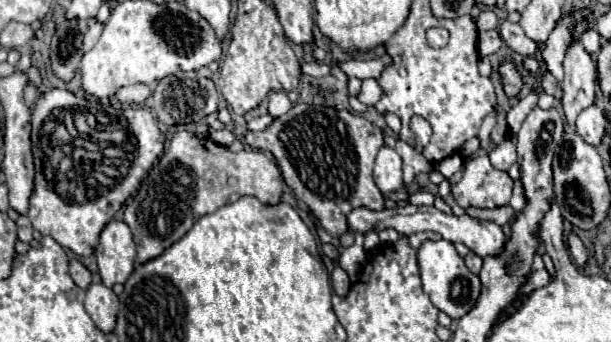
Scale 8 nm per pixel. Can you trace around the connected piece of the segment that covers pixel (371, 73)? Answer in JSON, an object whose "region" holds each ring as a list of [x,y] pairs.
{"region":[[[383,54],[375,60],[349,60],[349,62],[343,62],[339,64],[343,68],[343,72],[347,76],[357,76],[359,80],[365,80],[365,78],[377,78],[381,76],[381,72],[391,64],[391,56],[389,54]]]}

